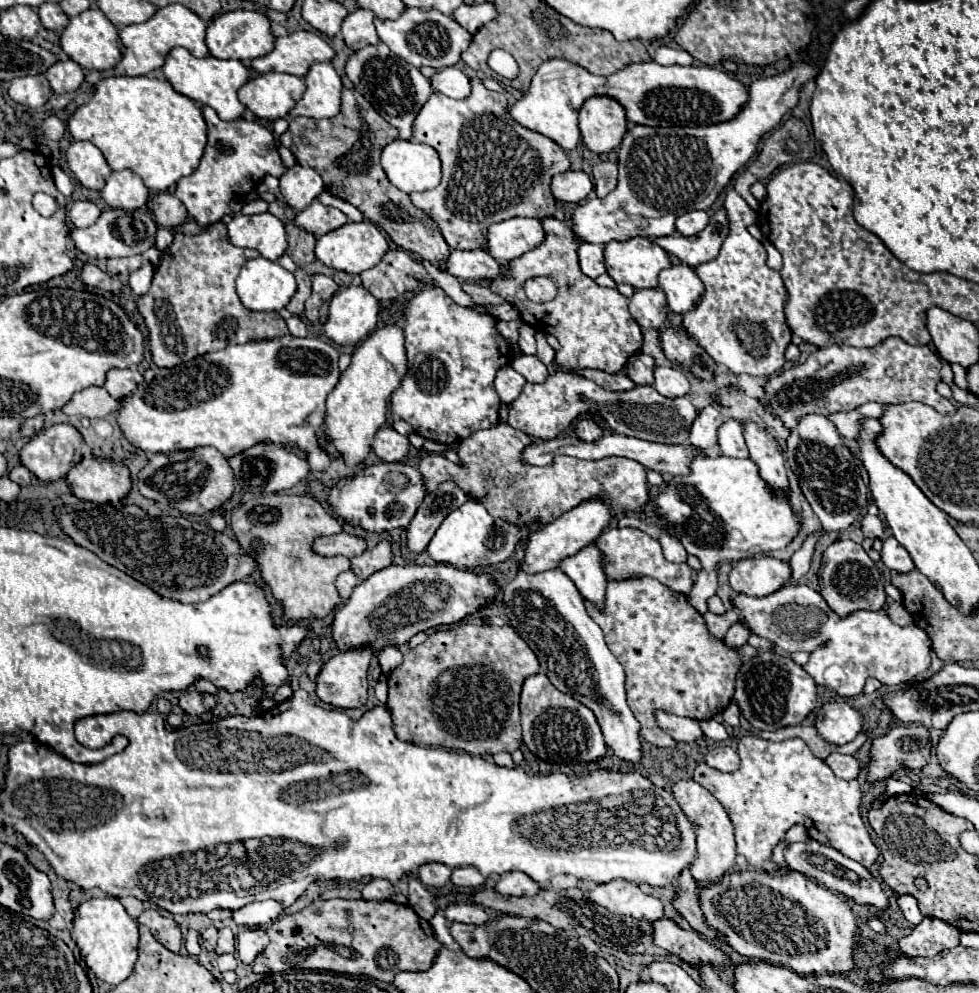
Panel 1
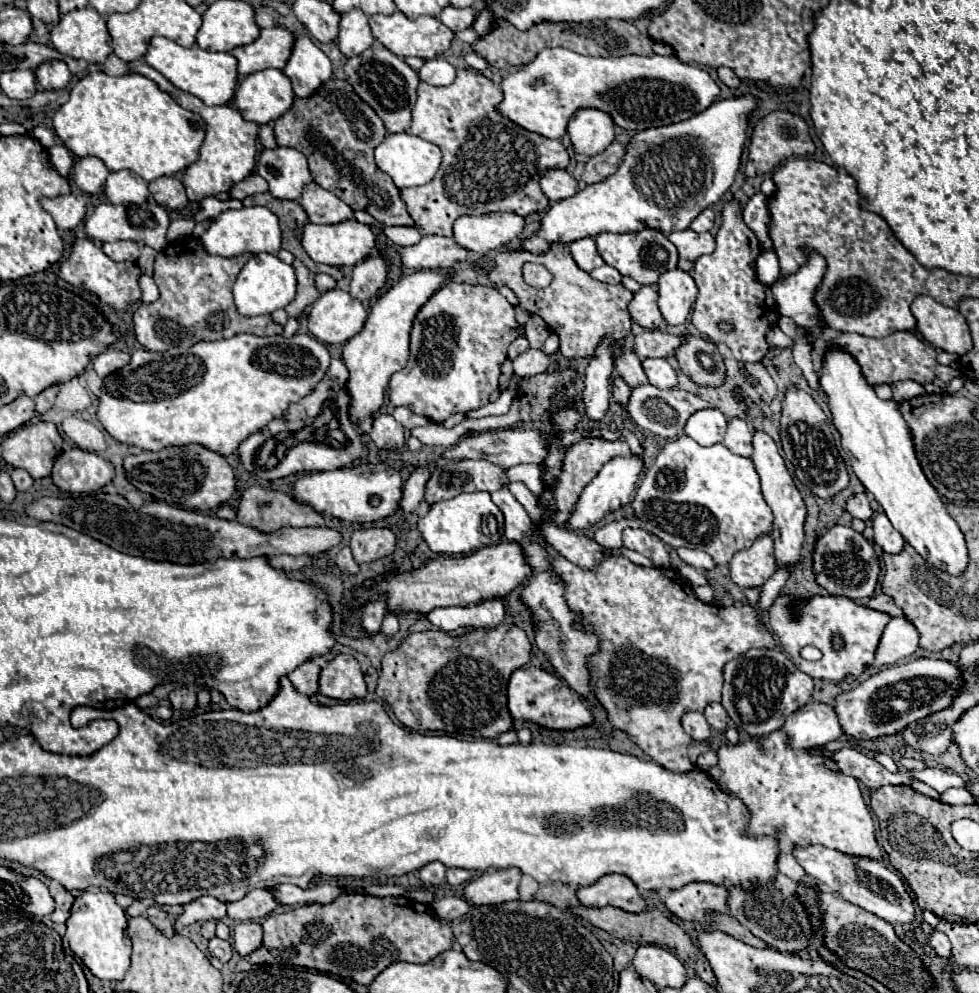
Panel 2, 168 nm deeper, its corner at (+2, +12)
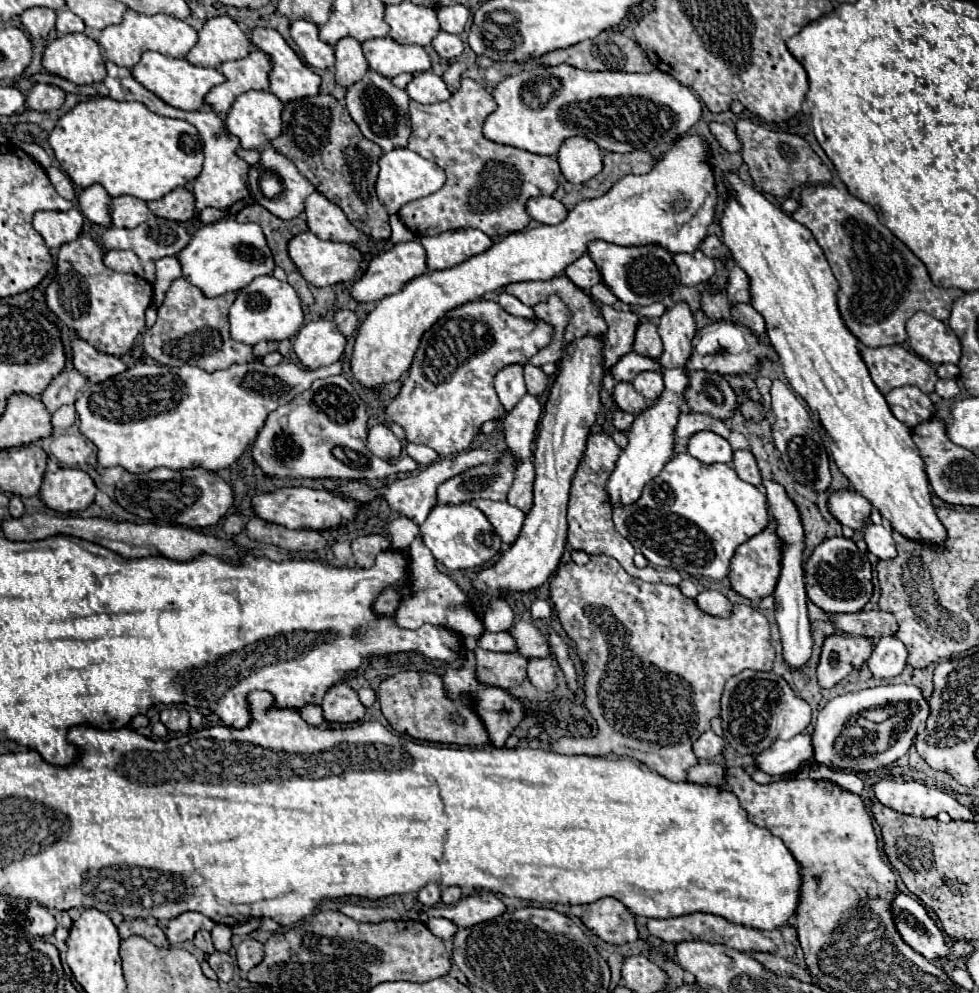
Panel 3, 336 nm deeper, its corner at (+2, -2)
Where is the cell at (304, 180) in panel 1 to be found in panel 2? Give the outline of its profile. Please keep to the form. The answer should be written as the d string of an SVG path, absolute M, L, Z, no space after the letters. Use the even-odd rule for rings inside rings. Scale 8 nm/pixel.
M295 148L263 150L257 162L257 174L269 184L269 192L281 200L297 200L303 188L313 180L307 158Z

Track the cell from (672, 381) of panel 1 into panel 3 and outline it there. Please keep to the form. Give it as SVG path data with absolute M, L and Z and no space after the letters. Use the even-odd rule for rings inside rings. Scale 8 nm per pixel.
M639 372L637 378L633 380L633 386L647 402L657 400L661 396L663 388L665 388L663 378L661 378L659 372Z

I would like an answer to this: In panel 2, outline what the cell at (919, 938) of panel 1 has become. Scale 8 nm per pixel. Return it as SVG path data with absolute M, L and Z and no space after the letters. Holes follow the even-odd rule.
M935 928L931 934L927 934L927 940L929 940L929 946L931 946L939 956L943 956L943 958L949 956L949 952L951 952L951 942L949 942L949 938L947 938L943 932L939 932L939 930Z

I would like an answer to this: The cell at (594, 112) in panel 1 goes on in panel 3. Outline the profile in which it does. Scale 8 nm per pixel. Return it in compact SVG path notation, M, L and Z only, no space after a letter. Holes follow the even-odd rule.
M567 138L557 154L561 174L571 184L585 184L603 168L601 148L587 138Z

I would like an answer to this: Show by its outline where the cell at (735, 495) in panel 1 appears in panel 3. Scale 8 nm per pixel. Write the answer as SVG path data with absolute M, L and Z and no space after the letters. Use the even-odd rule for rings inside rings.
M677 454L665 464L657 478L647 482L637 502L613 508L613 522L615 530L627 538L631 546L649 560L649 564L657 568L675 568L679 572L683 570L691 578L721 580L729 574L729 562L735 548L769 524L769 512L765 496L755 486L743 482L733 466L703 464L691 454Z

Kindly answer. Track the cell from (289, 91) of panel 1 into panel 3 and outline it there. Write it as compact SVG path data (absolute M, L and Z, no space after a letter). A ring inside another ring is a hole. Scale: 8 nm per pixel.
M251 90L235 98L225 118L225 126L239 138L241 148L261 150L263 144L281 134L281 110L283 104L275 94Z

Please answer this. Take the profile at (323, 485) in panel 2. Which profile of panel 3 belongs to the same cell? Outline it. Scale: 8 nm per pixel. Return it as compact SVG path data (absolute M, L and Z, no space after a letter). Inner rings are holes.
M291 486L291 488L279 488L275 492L267 492L267 494L257 494L253 496L251 504L253 504L255 516L263 518L265 522L287 526L291 530L299 530L299 528L325 530L339 524L349 524L353 522L359 508L353 500L335 496L327 490L315 490L307 486Z

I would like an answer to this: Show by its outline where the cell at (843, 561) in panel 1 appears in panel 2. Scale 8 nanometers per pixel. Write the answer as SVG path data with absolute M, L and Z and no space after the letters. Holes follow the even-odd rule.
M833 526L819 536L813 554L813 574L819 586L833 596L847 596L853 600L871 598L879 576L879 558L873 546L849 526Z

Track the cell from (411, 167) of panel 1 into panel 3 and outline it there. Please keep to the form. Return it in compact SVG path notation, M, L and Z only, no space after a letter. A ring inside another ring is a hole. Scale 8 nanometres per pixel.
M395 148L391 152L381 154L379 158L379 176L377 176L377 198L379 202L385 206L385 210L389 214L397 214L401 206L405 206L411 200L429 196L433 192L437 192L443 184L445 184L445 172L443 168L439 168L435 162L421 158L419 154L411 152L409 148Z

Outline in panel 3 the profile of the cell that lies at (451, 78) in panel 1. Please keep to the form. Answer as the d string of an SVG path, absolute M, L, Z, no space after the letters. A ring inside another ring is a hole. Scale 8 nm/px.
M431 70L415 74L413 80L407 84L405 92L409 94L411 100L415 100L419 104L435 104L435 102L443 102L451 96L445 82Z

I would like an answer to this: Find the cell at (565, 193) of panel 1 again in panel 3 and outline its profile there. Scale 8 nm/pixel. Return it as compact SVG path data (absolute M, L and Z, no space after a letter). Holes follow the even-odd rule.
M553 196L531 198L525 206L527 214L541 224L559 224L567 216L567 208Z

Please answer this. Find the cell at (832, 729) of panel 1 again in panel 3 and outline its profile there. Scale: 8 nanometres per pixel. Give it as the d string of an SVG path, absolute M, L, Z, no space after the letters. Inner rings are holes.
M797 734L791 740L775 740L767 750L753 756L753 760L759 770L771 776L783 776L797 772L811 756L811 734Z

